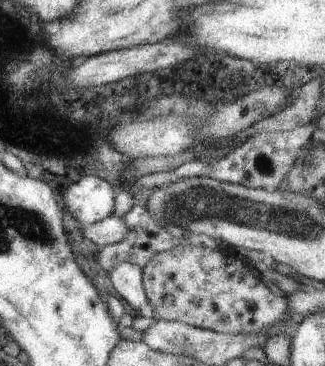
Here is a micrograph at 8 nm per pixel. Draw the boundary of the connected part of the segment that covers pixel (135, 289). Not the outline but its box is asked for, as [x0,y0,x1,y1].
[109,263,149,315]

